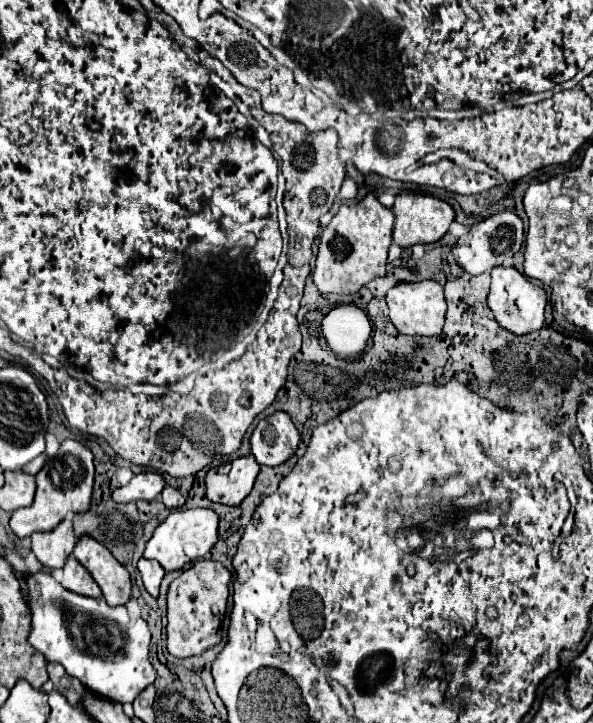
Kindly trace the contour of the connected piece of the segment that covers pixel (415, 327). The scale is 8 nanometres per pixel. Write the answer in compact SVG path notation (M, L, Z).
M435 280L423 282L401 282L387 292L389 320L399 330L399 334L407 336L439 336L445 322L447 304L443 298L443 288Z

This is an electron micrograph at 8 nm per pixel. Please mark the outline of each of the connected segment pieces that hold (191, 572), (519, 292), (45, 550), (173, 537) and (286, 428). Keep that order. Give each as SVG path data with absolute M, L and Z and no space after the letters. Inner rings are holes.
M199 560L193 566L185 568L181 572L181 576L175 578L169 584L169 592L167 592L167 652L171 656L175 656L175 658L189 658L189 656L205 652L207 648L211 648L213 644L217 644L221 640L219 630L221 630L225 606L227 606L229 580L231 580L231 574L229 574L229 570L221 562ZM213 608L219 608L219 612L221 612L219 618L213 614Z
M499 266L499 268L491 270L491 290L487 294L487 306L503 330L507 330L515 336L525 336L525 334L531 334L531 332L543 328L547 294L539 284L535 284L527 276L519 274L513 266L509 266L509 268Z
M63 520L51 532L35 532L31 536L31 550L45 568L63 568L67 556L73 552L75 534L71 520Z
M195 508L195 510L173 510L153 532L151 540L145 546L145 558L157 560L167 572L181 570L189 562L203 558L217 542L217 526L219 516L209 508Z
M273 412L259 420L251 434L251 454L259 466L279 466L289 460L299 446L299 432L285 412Z

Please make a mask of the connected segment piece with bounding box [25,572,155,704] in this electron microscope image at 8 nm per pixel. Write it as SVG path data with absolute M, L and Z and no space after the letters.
M45 572L25 576L25 582L31 594L31 612L33 612L29 642L49 662L61 664L67 670L67 674L75 676L87 690L121 704L133 702L149 684L155 682L155 670L149 662L151 632L145 620L141 618L131 620L125 606L111 608L103 598L95 600L73 592L65 592L65 588L59 582L55 582L51 574L45 574Z

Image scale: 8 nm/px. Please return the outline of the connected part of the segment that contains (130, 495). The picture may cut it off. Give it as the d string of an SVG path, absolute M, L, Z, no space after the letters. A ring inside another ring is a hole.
M141 472L133 476L127 486L121 486L113 492L115 502L137 502L137 500L155 500L165 486L165 480L159 472Z

